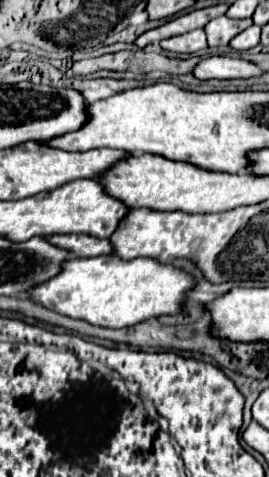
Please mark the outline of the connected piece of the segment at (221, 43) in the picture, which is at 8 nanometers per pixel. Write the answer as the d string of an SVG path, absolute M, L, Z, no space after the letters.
M215 17L205 25L207 43L209 47L225 47L229 41L239 35L243 29L253 25L251 19L229 19L229 17Z

